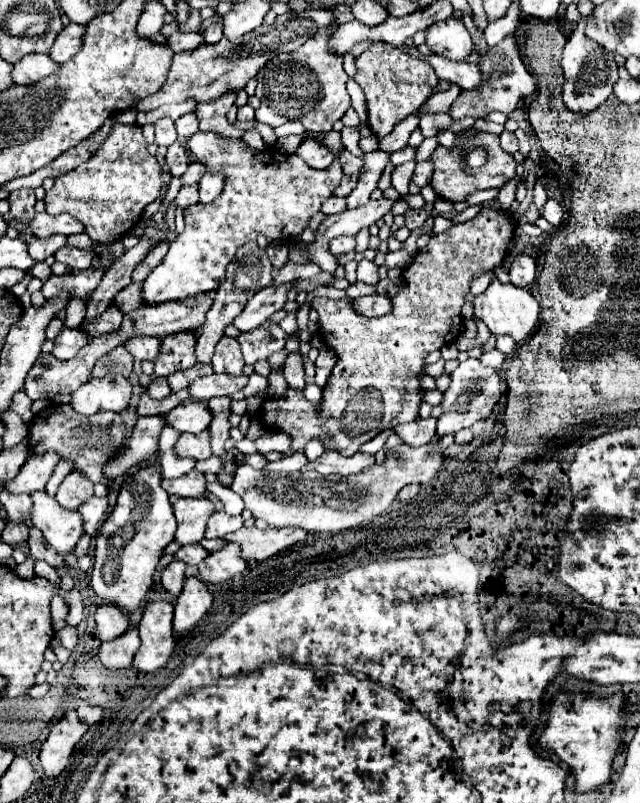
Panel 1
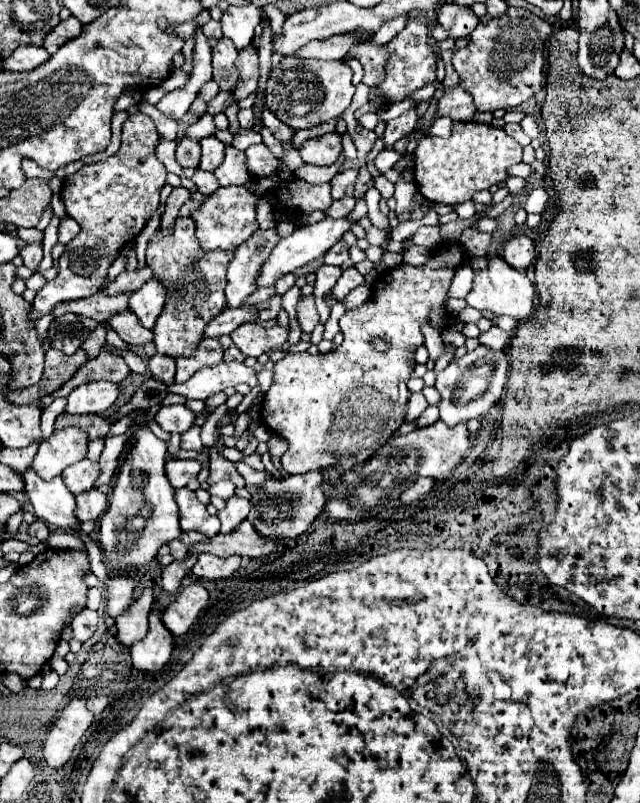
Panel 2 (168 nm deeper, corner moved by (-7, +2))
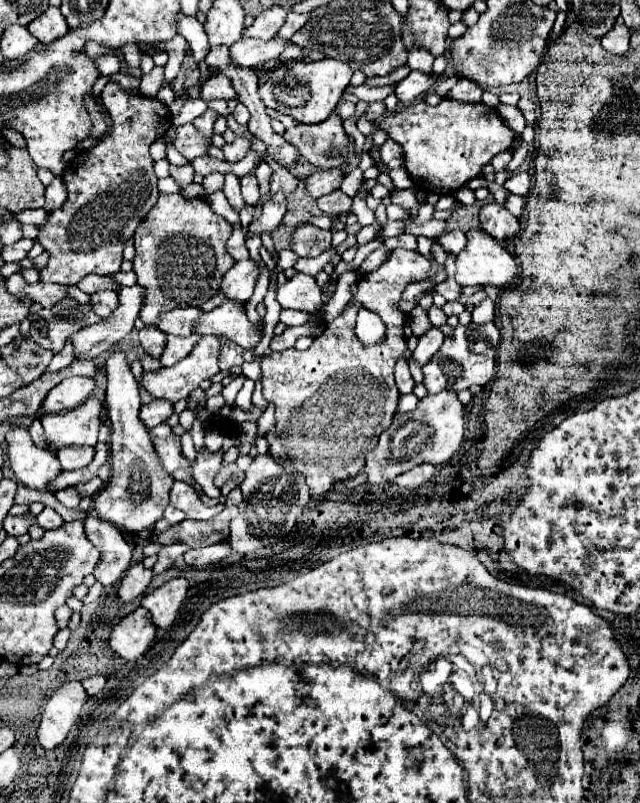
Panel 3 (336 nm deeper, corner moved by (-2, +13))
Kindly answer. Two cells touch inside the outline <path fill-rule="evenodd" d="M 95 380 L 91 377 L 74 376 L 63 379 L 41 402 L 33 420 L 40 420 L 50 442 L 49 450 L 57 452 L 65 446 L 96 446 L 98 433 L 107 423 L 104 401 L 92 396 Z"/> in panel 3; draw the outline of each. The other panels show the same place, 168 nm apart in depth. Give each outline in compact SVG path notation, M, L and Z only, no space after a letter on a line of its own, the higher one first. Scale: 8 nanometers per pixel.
M74 376L63 379L41 402L33 420L40 420L50 414L62 415L66 411L82 405L95 390L95 380L91 377Z
M89 396L82 405L64 412L62 415L50 414L40 419L43 430L50 442L49 450L57 452L60 447L65 446L96 446L98 444L98 433L101 427L107 423L105 416L104 401L94 396Z

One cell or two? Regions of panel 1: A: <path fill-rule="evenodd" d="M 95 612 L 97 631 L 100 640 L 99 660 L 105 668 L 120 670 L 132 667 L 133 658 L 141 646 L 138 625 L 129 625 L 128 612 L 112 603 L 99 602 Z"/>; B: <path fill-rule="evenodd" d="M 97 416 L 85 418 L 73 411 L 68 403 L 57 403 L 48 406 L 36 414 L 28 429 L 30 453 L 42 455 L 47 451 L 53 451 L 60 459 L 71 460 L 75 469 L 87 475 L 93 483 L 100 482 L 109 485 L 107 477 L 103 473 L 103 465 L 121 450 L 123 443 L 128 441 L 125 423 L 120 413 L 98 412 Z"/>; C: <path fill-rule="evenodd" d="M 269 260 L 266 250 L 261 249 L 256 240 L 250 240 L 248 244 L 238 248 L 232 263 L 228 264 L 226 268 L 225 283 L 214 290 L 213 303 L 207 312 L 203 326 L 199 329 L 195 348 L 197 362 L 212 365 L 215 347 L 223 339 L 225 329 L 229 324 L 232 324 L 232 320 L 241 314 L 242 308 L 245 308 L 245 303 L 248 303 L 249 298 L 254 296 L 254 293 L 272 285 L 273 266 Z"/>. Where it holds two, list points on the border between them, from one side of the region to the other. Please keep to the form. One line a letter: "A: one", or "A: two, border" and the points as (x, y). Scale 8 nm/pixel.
A: two, border (130, 626), (120, 636), (106, 639), (100, 643)
B: one
C: one

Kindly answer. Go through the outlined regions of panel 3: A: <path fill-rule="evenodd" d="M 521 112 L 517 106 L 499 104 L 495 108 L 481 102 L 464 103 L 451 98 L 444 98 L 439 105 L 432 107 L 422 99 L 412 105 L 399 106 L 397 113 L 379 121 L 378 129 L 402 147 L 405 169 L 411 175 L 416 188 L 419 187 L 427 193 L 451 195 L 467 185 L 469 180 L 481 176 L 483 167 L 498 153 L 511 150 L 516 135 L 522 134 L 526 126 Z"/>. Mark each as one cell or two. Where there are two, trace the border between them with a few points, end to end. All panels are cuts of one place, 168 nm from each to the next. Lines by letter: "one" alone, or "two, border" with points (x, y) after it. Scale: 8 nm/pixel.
A: two, border (496, 107), (500, 118), (516, 134)

